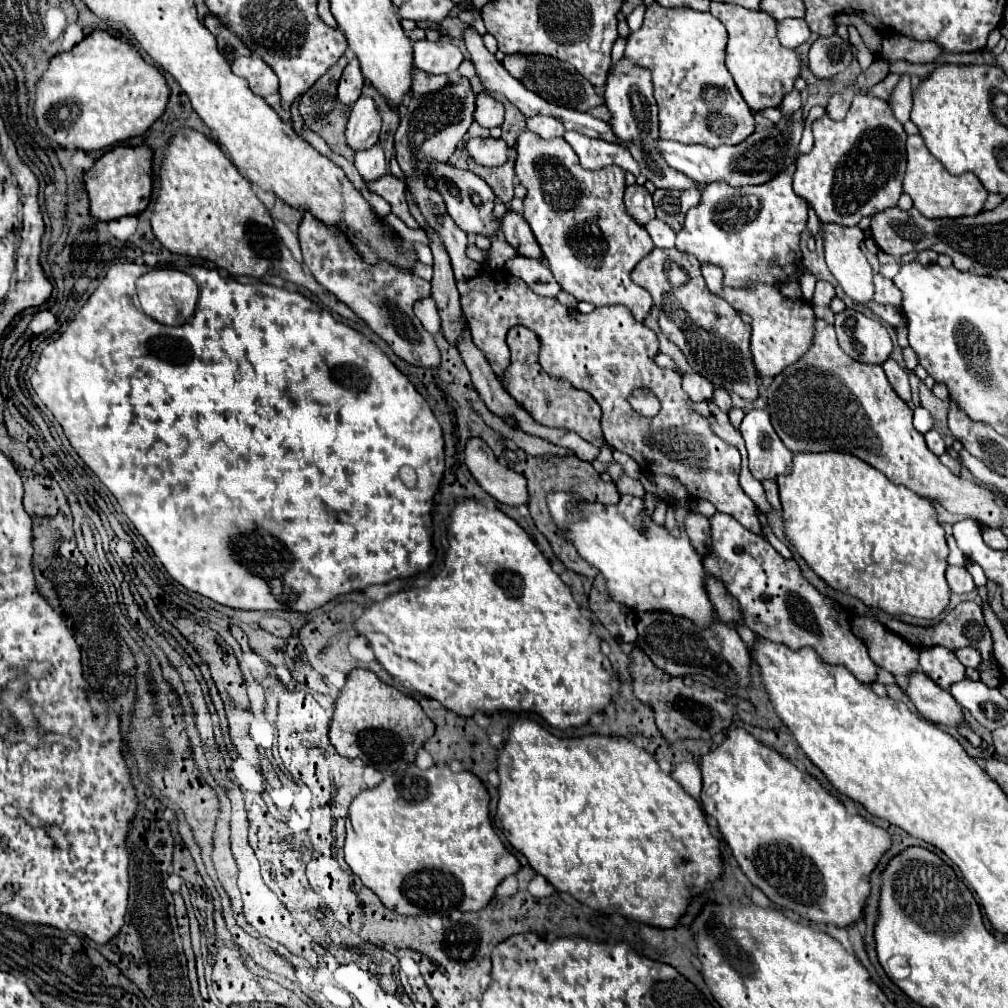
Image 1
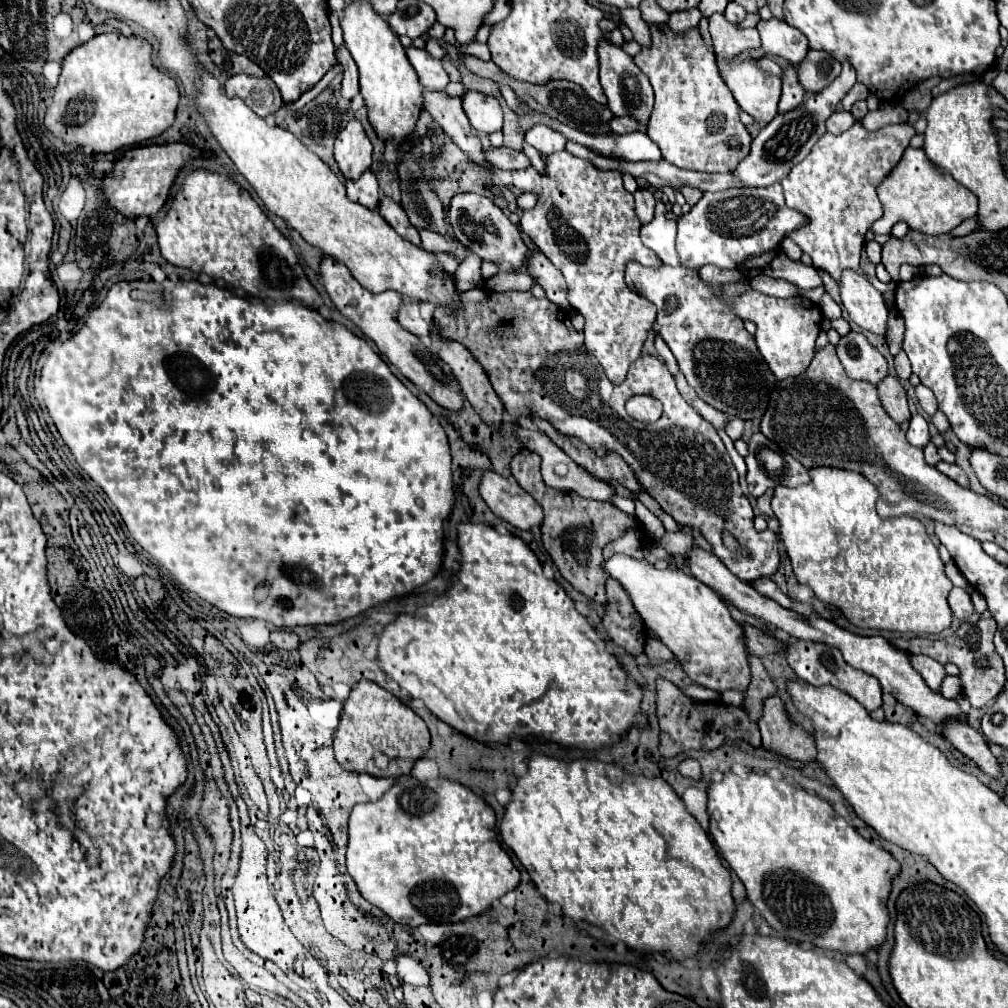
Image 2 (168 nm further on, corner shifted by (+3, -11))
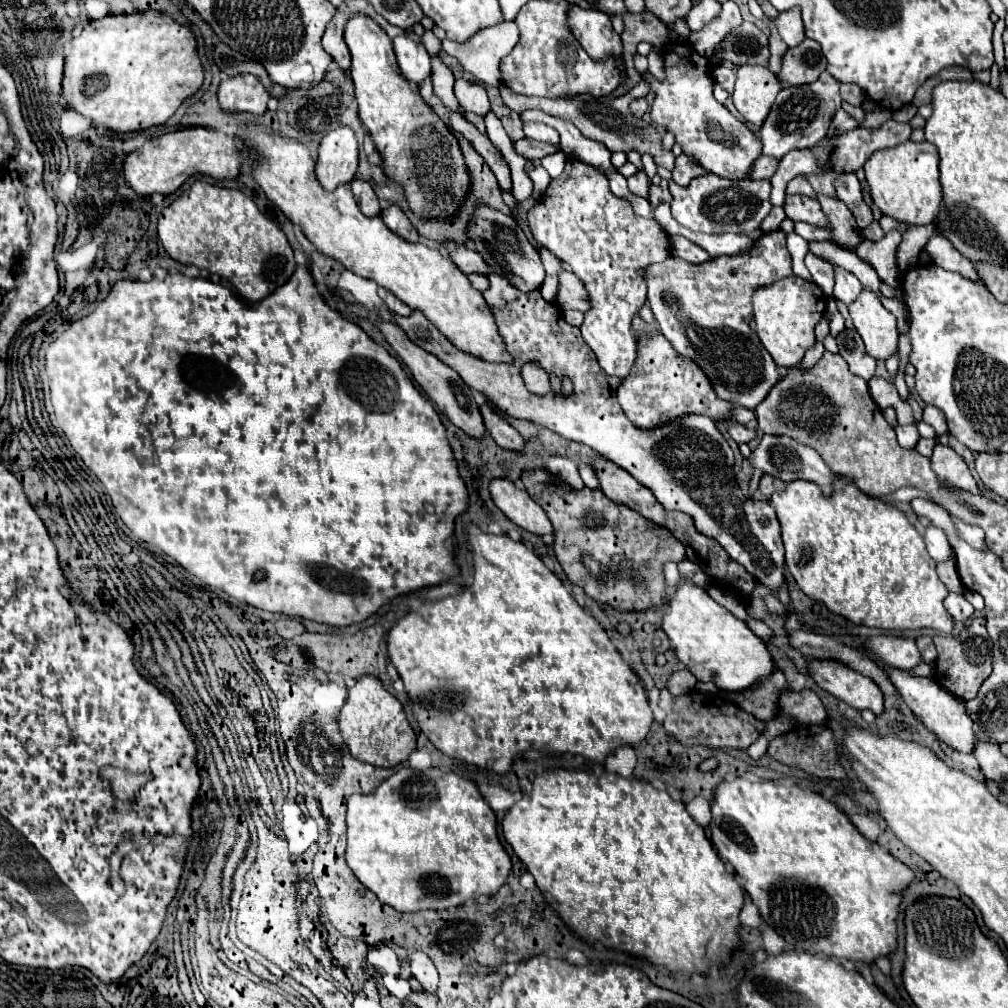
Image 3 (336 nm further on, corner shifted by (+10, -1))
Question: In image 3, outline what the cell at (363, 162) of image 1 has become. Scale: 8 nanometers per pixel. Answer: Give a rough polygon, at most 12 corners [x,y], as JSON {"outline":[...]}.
{"outline":[[354,178],[350,188],[366,216],[380,214],[380,202],[366,180]]}

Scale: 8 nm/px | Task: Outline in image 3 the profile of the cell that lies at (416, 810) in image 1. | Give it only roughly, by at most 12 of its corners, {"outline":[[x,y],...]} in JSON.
{"outline":[[400,768],[348,798],[346,862],[398,912],[512,870],[472,780]]}

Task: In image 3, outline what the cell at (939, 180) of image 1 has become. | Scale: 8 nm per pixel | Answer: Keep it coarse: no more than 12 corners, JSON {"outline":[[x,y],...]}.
{"outline":[[904,142],[864,164],[874,204],[904,224],[942,206],[938,150]]}

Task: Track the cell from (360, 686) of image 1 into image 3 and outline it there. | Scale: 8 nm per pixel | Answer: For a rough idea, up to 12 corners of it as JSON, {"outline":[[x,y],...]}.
{"outline":[[364,674],[338,716],[356,760],[406,764],[416,734],[402,704]]}

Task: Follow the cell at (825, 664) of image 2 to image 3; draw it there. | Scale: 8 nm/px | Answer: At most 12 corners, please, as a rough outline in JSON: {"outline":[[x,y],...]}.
{"outline":[[808,660],[822,690],[856,710],[884,710],[876,682],[836,660]]}

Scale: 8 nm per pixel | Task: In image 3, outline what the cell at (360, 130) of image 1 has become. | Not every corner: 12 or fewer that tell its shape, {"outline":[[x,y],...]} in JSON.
{"outline":[[338,126],[318,148],[316,178],[326,190],[352,182],[358,140]]}

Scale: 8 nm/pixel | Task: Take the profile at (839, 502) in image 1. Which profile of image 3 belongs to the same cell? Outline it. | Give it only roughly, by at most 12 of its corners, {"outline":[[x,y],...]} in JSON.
{"outline":[[836,476],[770,504],[806,596],[854,624],[952,630],[922,534]]}

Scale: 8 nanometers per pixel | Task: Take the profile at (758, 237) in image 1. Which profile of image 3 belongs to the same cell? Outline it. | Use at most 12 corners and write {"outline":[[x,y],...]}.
{"outline":[[716,174],[670,182],[674,220],[750,234],[770,214],[770,180]]}

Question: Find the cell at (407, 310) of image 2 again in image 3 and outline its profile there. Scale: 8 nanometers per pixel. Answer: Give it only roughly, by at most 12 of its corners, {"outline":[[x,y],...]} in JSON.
{"outline":[[378,288],[378,296],[398,316],[412,314],[406,306],[390,292]]}

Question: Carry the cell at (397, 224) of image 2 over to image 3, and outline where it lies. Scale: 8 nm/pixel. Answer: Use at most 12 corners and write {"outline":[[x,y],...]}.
{"outline":[[390,204],[380,212],[384,224],[408,242],[418,242],[418,232],[400,210]]}

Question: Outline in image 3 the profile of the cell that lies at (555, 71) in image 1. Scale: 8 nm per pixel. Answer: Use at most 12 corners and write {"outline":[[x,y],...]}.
{"outline":[[500,84],[514,112],[542,110],[572,122],[610,152],[650,152],[672,170],[656,128],[620,98],[536,98]]}

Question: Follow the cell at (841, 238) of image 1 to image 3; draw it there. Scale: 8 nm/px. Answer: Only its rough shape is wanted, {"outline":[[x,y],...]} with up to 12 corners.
{"outline":[[862,288],[848,312],[872,358],[898,348],[896,318]]}

